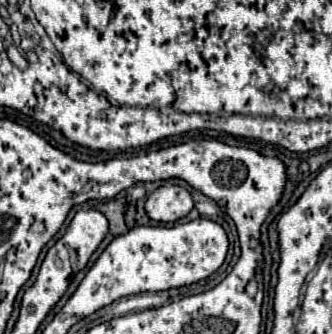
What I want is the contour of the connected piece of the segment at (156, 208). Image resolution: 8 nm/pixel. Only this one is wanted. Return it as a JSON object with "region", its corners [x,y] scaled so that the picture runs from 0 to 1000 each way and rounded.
{"region":[[[488,554],[440,596],[440,638],[476,668],[524,668],[584,620],[578,584],[542,554]]]}

